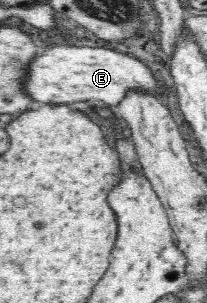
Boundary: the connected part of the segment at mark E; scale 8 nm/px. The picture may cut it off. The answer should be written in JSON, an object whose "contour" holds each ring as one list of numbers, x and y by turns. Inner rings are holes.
{"contour":[[71,44,47,45,44,50,35,54,28,67,22,81,22,90,26,96,30,96,32,100,38,104,44,103,74,103,74,101,97,101,106,105,115,107,120,103,122,97,126,95,128,89,143,89,143,91,164,91,158,88,158,83,154,80,152,73,148,67,134,57,126,54,118,53,109,48,101,48,94,46,75,46]]}

